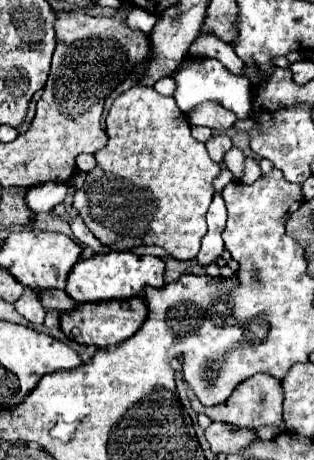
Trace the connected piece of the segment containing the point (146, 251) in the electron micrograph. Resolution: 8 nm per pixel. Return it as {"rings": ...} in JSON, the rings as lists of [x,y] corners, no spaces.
{"rings":[[[138,246],[137,248],[133,248],[130,250],[137,255],[152,255],[152,256],[159,256],[159,258],[165,258],[165,256],[169,256],[163,248],[157,248],[157,246]]]}

